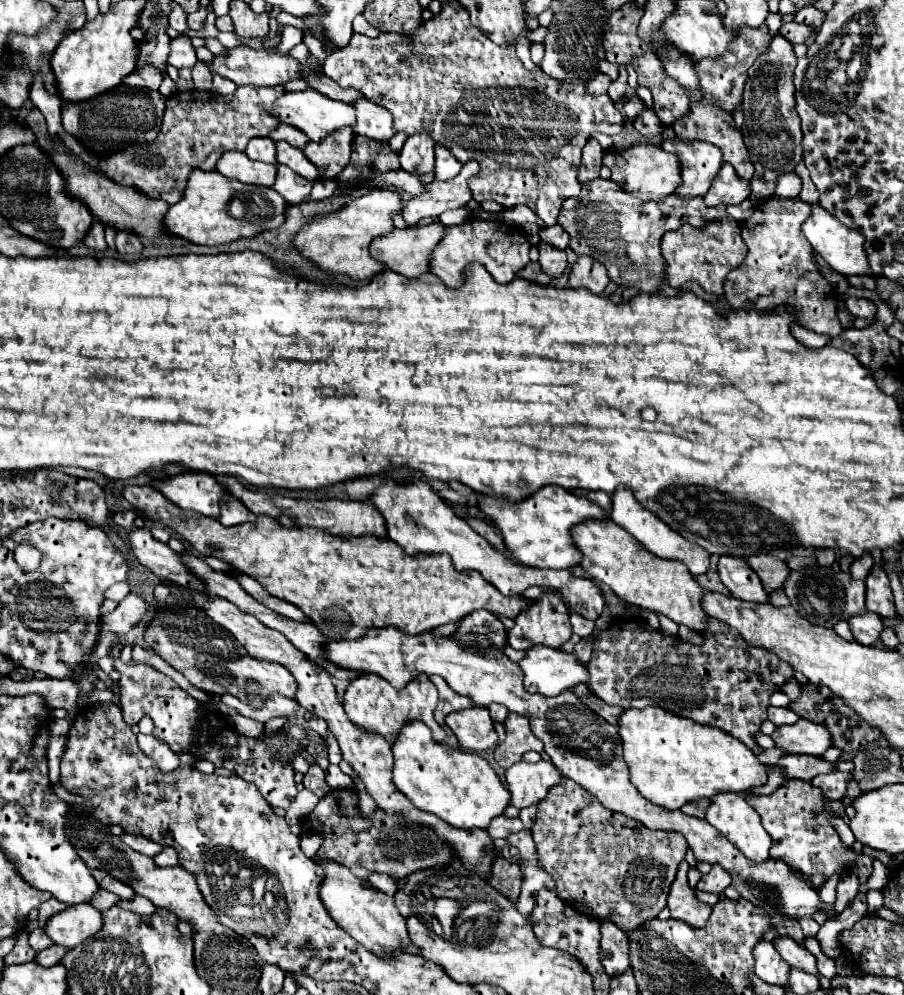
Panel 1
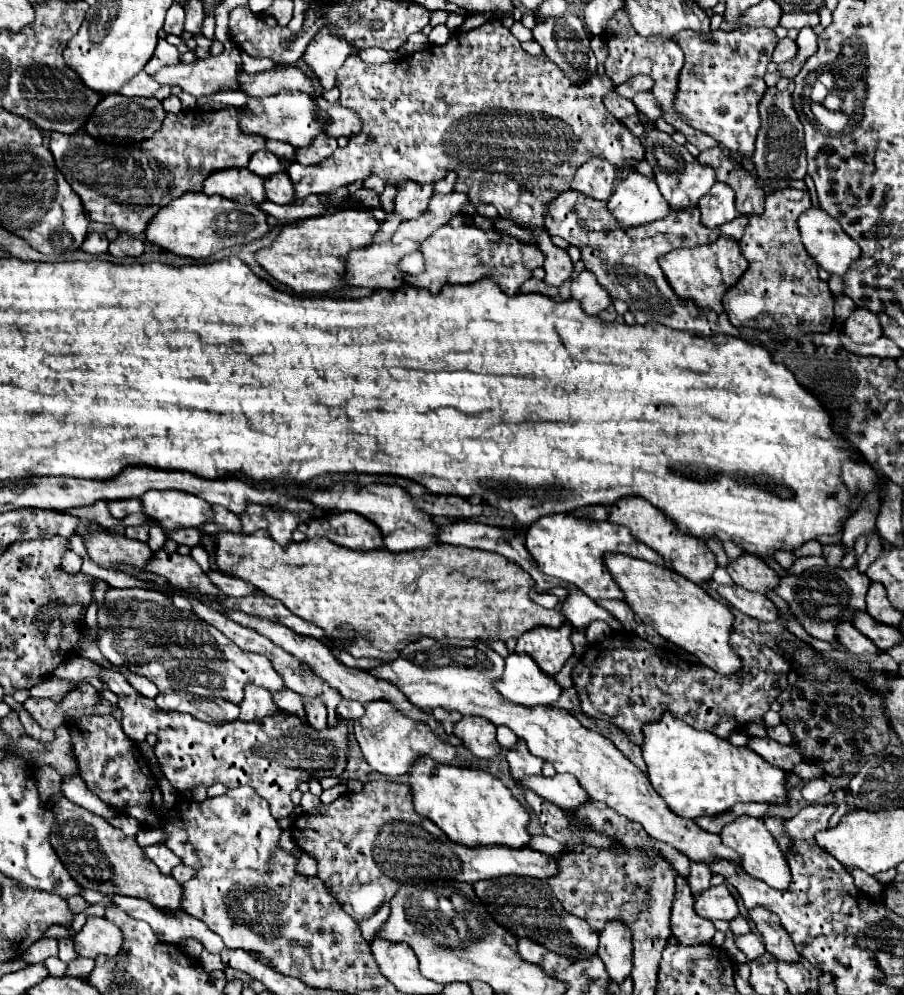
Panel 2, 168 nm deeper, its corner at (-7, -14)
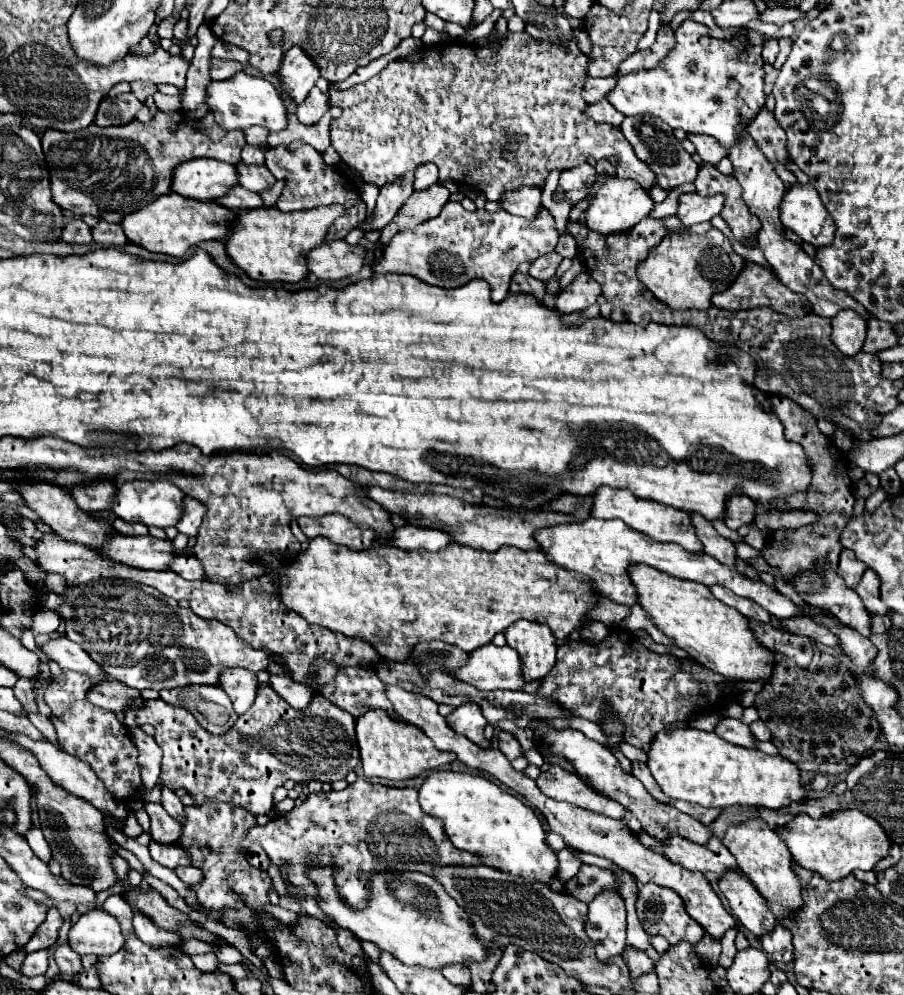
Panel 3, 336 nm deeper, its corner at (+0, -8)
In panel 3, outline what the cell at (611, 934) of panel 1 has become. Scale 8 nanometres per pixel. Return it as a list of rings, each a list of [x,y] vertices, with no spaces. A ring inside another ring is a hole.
[[[600,892],[588,904],[586,934],[594,942],[596,956],[608,960],[626,948],[626,908],[618,892]]]

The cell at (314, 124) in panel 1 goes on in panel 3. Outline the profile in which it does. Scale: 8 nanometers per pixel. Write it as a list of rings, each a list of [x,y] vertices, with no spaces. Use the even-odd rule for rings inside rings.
[[[244,72],[234,74],[228,80],[212,80],[206,88],[206,104],[214,114],[214,120],[224,130],[244,130],[248,126],[262,126],[266,130],[284,130],[286,128],[286,106],[280,98],[280,92],[264,78],[248,76]]]

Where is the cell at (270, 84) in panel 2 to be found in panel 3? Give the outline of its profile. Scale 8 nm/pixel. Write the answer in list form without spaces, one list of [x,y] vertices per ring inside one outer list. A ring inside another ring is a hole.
[[[210,58],[210,78],[212,80],[226,80],[228,76],[234,76],[240,70],[242,70],[242,64],[240,62]]]

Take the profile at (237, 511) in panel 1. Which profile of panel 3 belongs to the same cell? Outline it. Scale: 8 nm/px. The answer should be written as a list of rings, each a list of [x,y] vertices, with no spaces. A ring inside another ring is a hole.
[[[188,496],[182,498],[182,504],[184,504],[184,514],[182,514],[180,522],[176,524],[176,528],[178,528],[178,532],[194,538],[194,532],[200,528],[200,522],[204,516],[204,506],[196,504],[196,500],[190,500]]]

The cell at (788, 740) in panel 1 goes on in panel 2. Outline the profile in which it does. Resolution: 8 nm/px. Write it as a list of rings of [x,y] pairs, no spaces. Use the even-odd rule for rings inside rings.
[[[749,738],[749,748],[785,772],[791,772],[793,766],[803,762],[803,756],[793,746],[779,744],[771,738]]]

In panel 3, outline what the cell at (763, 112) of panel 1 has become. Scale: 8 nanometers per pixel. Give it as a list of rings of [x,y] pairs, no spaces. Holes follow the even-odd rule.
[[[762,108],[758,116],[748,126],[750,138],[756,142],[756,146],[764,152],[768,162],[772,164],[790,164],[788,150],[786,150],[786,136],[784,130],[776,124],[774,114]]]

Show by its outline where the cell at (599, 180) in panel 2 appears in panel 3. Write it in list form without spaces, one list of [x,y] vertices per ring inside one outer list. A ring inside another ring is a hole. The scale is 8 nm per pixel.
[[[580,164],[576,168],[564,170],[560,174],[560,188],[562,190],[574,190],[574,188],[586,188],[594,184],[594,166],[590,164]]]

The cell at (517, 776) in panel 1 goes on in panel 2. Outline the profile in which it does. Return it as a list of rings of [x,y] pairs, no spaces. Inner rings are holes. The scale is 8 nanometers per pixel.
[[[555,774],[551,778],[527,776],[519,784],[527,790],[533,790],[537,796],[541,796],[543,800],[547,800],[563,810],[577,808],[579,804],[589,800],[587,792],[579,786],[577,778],[571,774]]]

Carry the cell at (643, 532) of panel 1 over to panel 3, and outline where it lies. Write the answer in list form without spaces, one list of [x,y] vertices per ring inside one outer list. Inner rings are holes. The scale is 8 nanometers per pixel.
[[[600,486],[594,496],[592,496],[592,508],[590,508],[592,518],[608,520],[608,518],[620,518],[626,522],[632,530],[642,532],[650,536],[652,540],[658,542],[678,542],[690,552],[702,552],[702,544],[692,528],[690,516],[686,512],[676,512],[676,508],[664,508],[664,504],[648,504],[648,500],[636,500],[630,492],[616,490],[616,488],[604,488]]]

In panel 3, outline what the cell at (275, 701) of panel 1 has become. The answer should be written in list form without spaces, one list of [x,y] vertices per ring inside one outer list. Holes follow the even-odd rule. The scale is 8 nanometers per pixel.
[[[228,668],[220,674],[218,684],[232,700],[236,714],[244,714],[252,706],[252,700],[256,698],[256,688],[258,688],[256,674],[242,668]]]

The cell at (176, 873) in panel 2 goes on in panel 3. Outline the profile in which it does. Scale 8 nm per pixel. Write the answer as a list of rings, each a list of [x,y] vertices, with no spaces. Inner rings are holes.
[[[178,866],[176,870],[176,876],[182,880],[182,882],[186,882],[186,884],[200,884],[200,880],[204,878],[202,876],[202,872],[198,870],[198,868],[194,868],[194,866]]]

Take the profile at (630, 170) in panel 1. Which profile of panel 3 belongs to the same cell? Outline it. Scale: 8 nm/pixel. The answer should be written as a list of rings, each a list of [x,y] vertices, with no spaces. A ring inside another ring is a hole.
[[[606,178],[584,212],[584,224],[586,224],[586,228],[608,236],[608,234],[624,232],[624,230],[632,228],[642,218],[646,218],[652,208],[654,208],[654,200],[636,182],[620,180],[620,178]]]

